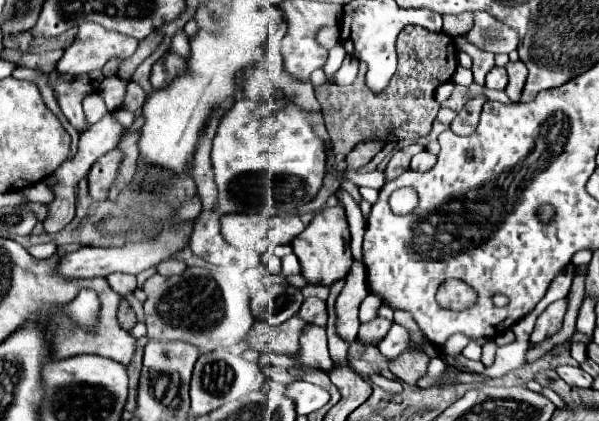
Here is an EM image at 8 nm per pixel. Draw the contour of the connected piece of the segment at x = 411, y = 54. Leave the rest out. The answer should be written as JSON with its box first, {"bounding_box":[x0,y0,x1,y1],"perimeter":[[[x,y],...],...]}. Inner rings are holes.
{"bounding_box":[315,25,457,154],"perimeter":[[[408,25],[399,34],[397,52],[397,72],[381,94],[373,94],[365,86],[365,62],[359,64],[359,76],[351,86],[321,84],[315,88],[331,136],[331,154],[347,154],[357,142],[387,138],[393,130],[397,130],[397,140],[417,140],[431,132],[431,124],[439,112],[435,88],[449,82],[457,68],[457,48],[453,46],[453,38],[445,32],[429,32],[423,26]]]}

